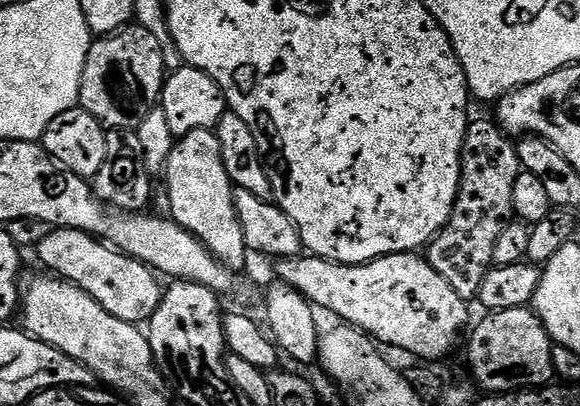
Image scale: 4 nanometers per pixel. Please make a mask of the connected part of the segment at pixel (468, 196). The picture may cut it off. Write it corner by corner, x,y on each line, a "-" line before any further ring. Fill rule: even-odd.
493,118
467,122
458,200
446,227
424,251
426,262
452,285
452,289
456,289
461,299
477,300
484,277
494,267
496,239
515,218
512,191
516,189
516,179
522,171
515,140

